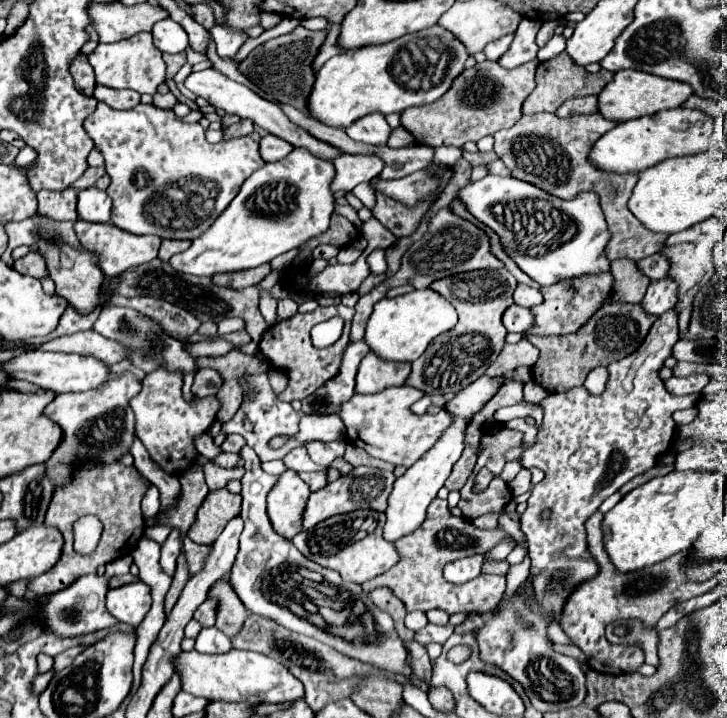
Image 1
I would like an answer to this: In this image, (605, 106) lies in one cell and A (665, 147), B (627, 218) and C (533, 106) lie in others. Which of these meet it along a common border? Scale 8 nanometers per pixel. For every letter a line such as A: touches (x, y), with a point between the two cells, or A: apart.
A: touches (650, 114)
B: touches (607, 117)
C: touches (606, 84)

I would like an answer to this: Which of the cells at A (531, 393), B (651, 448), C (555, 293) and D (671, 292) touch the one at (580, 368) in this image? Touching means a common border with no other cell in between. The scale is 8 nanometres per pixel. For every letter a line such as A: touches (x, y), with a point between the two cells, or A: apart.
A: touches (541, 386)
B: touches (637, 347)
C: touches (571, 332)
D: touches (647, 311)

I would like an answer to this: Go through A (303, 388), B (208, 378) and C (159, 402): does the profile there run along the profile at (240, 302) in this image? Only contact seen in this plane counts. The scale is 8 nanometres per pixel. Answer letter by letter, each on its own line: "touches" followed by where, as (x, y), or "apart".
A: touches (263, 334)
B: apart
C: apart

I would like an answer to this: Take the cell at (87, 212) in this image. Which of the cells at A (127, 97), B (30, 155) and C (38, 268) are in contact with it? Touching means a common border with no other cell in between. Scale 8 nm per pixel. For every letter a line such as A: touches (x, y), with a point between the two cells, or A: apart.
A: apart
B: apart
C: apart

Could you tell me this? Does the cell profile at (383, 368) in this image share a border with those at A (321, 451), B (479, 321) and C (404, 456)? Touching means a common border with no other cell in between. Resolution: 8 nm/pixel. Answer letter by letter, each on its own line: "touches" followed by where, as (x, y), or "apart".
A: apart
B: touches (408, 374)
C: touches (380, 390)

